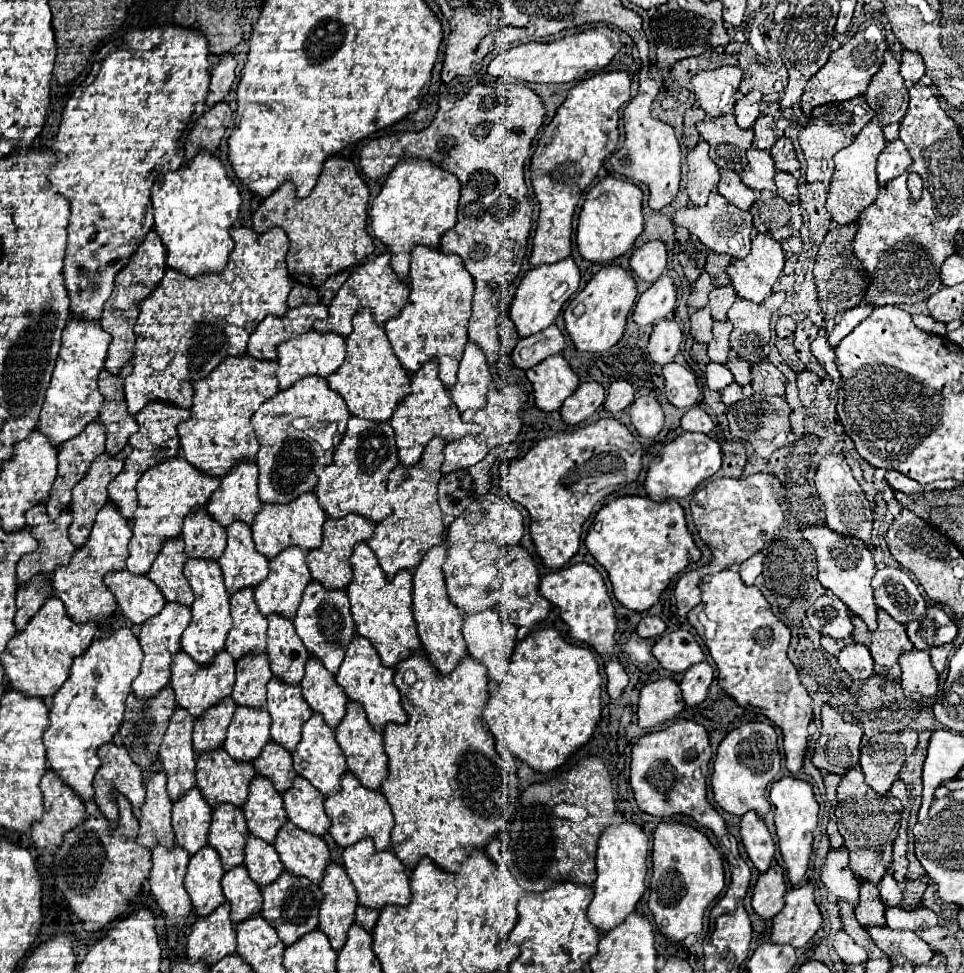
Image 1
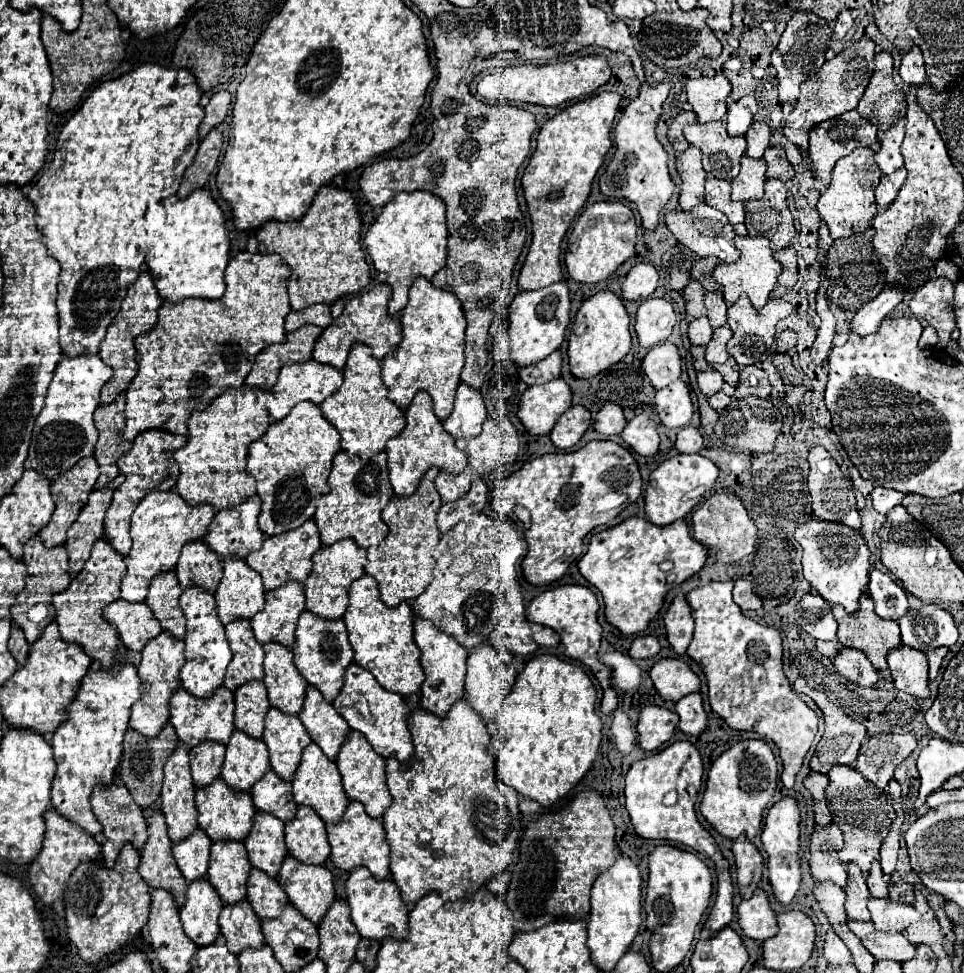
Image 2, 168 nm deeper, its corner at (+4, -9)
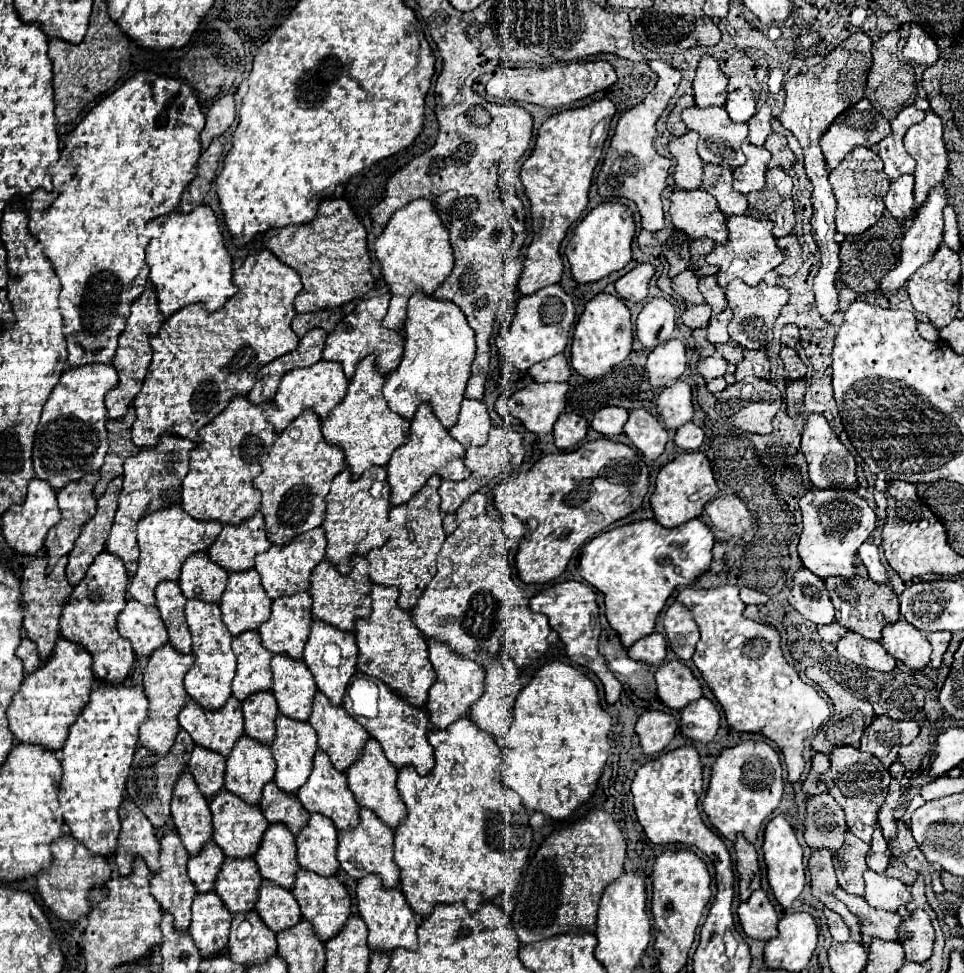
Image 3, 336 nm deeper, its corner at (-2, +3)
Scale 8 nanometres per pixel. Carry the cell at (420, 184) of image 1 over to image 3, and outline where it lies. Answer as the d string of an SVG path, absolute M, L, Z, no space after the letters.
M413 200L391 216L383 234L375 242L375 254L381 262L381 274L391 292L391 304L387 316L383 318L383 326L401 332L411 294L423 292L431 296L453 270L453 252L447 228L443 228L439 214L427 200Z

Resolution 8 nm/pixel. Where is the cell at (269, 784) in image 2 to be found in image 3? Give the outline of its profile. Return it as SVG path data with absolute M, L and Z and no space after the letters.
M273 782L263 788L261 812L271 824L285 824L295 836L307 826L309 812L299 804L297 796L287 796Z

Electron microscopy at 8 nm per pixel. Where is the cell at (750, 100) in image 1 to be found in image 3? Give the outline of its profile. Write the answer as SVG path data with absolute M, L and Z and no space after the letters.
M749 86L737 88L729 92L725 110L731 120L735 122L747 122L755 114L755 100L753 100L753 90Z

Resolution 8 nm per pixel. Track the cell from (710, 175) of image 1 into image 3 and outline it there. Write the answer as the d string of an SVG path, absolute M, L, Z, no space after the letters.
M687 132L679 138L673 138L667 144L669 154L677 160L673 178L675 186L681 190L697 190L701 188L701 172L703 172L703 160L697 154L697 132Z

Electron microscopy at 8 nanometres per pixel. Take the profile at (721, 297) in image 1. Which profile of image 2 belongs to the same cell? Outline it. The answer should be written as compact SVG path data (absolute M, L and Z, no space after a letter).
M707 292L705 294L705 306L707 306L707 318L711 320L713 328L727 324L727 302L723 300L721 292Z

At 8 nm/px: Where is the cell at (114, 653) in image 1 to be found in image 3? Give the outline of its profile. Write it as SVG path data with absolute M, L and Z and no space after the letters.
M97 682L85 712L69 730L63 760L61 808L69 834L93 856L115 854L119 836L119 806L125 800L125 784L139 742L139 726L147 720L147 698L143 688Z

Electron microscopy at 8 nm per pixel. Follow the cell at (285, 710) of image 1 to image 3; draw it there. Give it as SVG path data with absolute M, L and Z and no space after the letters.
M287 716L277 718L277 736L271 744L271 752L277 764L275 772L275 784L279 790L287 794L297 794L297 790L307 782L311 768L313 768L313 756L317 752L317 740L315 740L315 730L311 728L309 722L299 722L291 720Z

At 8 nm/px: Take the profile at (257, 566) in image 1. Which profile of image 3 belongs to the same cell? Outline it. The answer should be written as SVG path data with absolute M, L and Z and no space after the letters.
M255 570L229 574L219 608L223 612L223 622L233 638L247 630L259 630L259 626L271 616L271 600L267 600Z

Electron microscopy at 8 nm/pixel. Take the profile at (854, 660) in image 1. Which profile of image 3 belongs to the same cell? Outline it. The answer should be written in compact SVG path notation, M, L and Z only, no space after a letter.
M847 632L837 642L839 656L863 666L881 672L891 672L895 668L895 658L885 652L885 648L877 640L867 640L857 632Z

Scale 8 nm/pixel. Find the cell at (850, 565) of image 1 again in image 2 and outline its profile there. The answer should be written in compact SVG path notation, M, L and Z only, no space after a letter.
M817 518L801 524L795 530L795 540L803 548L805 580L831 604L843 606L849 614L859 610L859 598L869 584L869 548L859 532L845 528L845 524L825 524Z

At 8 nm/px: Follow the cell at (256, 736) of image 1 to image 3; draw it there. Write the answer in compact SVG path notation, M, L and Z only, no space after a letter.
M243 736L227 758L225 790L247 804L259 804L263 786L275 776L271 748Z

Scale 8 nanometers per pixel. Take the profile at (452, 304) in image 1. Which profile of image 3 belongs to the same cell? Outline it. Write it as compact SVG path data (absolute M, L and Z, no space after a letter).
M423 292L411 296L405 320L405 352L395 372L387 376L383 396L391 410L405 420L413 420L419 404L431 404L445 430L457 424L465 386L475 358L475 338L463 312L449 302L435 300Z

